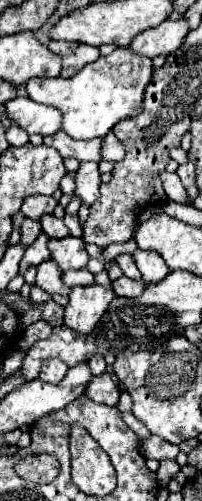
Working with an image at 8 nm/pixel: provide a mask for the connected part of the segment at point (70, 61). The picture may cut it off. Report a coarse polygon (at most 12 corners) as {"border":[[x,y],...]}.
{"border":[[50,41],[62,57],[62,77],[76,75],[100,57],[98,47]]}

